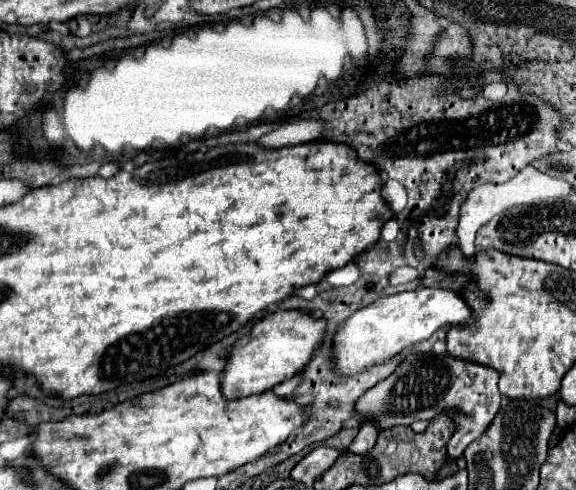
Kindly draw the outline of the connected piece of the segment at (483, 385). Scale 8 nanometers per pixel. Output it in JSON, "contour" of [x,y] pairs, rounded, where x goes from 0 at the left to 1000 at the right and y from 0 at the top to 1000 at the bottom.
{"contour":[[[710,720],[672,773],[658,778],[620,814],[616,839],[630,847],[637,863],[651,863],[665,880],[686,867],[714,867],[724,855],[752,855],[755,847],[783,843],[790,884],[776,904],[776,924],[793,937],[804,929],[807,912],[845,876],[866,839],[870,802],[863,778],[866,761],[859,753],[783,729],[780,720]]]}

